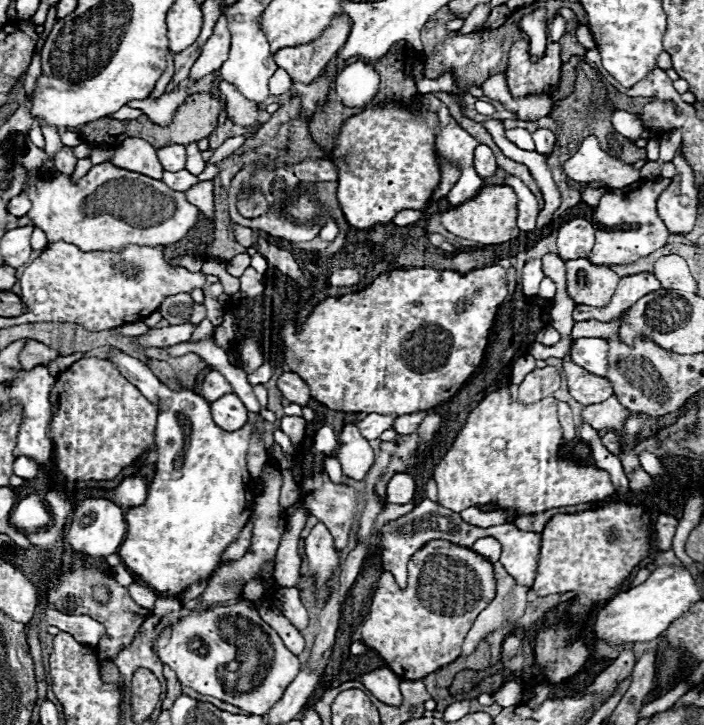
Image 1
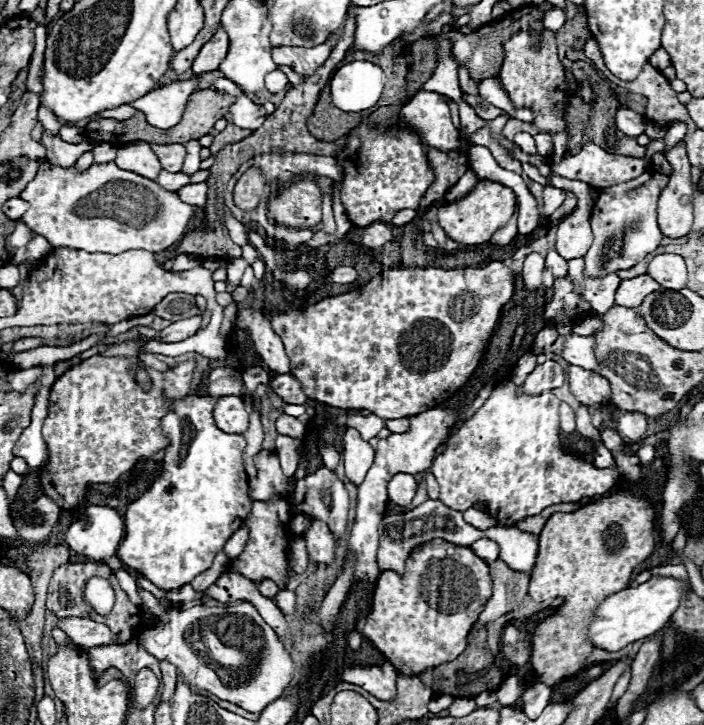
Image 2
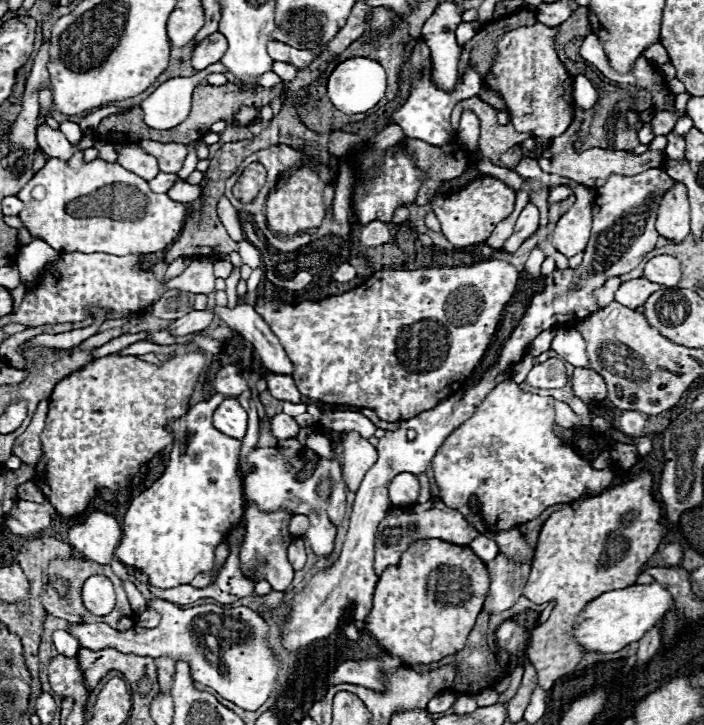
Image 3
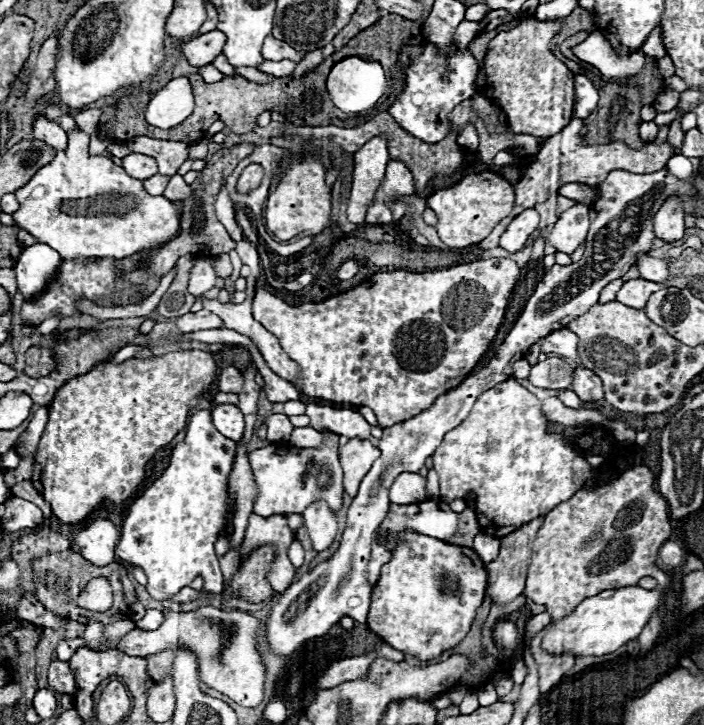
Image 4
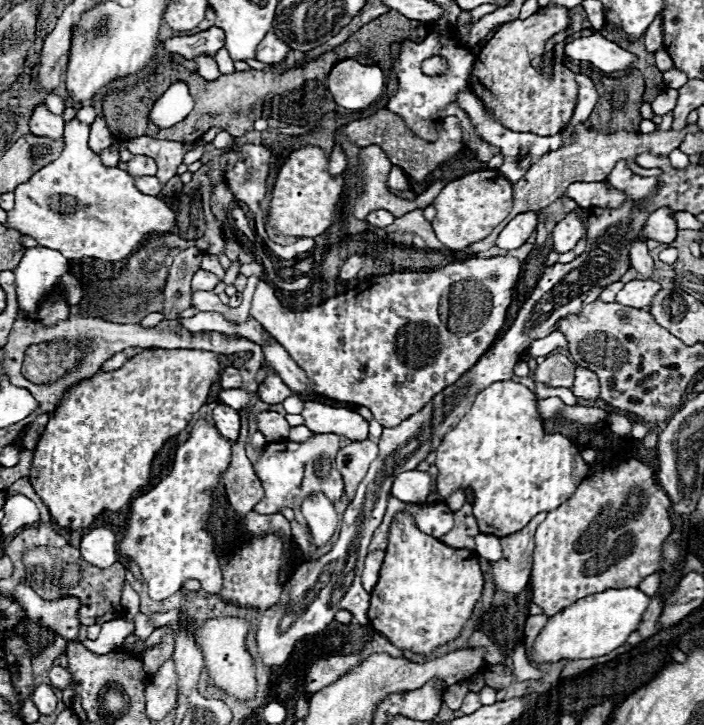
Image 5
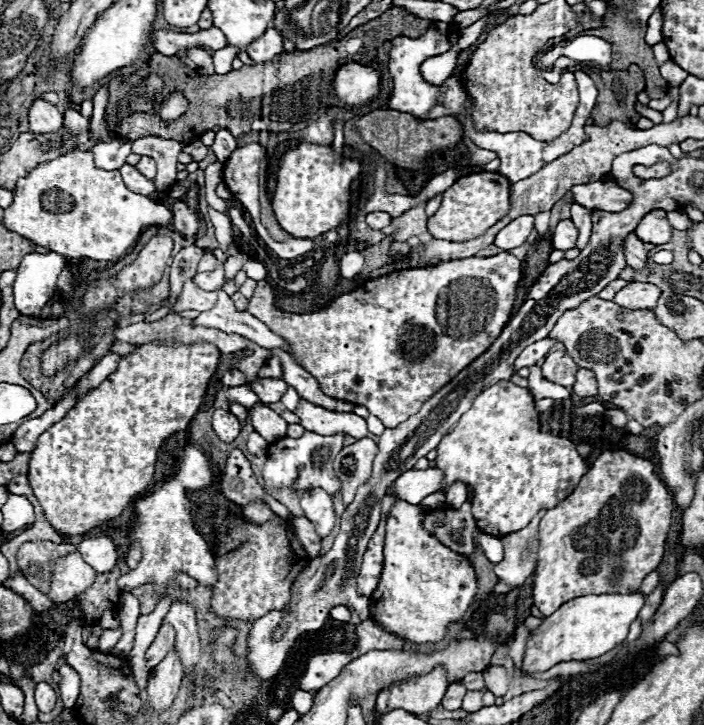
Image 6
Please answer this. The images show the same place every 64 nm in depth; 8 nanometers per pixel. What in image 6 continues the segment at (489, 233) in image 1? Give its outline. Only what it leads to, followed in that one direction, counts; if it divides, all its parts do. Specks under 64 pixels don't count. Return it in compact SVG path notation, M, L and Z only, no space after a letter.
M476 172L458 178L444 194L438 212L428 218L428 230L438 240L470 240L492 228L510 210L510 182L498 172Z

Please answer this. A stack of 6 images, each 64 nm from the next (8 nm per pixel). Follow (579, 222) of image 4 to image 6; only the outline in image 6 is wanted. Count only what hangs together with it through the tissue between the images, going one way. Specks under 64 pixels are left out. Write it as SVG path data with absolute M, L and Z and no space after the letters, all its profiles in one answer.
M562 220L556 230L554 230L554 236L552 236L552 246L556 250L570 250L576 246L576 238L578 238L578 228L574 226L572 220Z

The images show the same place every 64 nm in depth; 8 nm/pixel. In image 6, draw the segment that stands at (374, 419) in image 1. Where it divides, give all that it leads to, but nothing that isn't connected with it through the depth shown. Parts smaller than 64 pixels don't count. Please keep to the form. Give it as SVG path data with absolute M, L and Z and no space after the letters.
M302 400L294 414L300 416L300 424L308 432L316 432L316 434L340 434L342 432L356 440L366 438L368 434L366 420L362 416L356 416L354 412L334 412L334 410Z

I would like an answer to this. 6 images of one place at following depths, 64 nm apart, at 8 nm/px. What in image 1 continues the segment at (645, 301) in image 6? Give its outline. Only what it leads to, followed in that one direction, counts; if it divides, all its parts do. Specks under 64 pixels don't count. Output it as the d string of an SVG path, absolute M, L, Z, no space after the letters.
M638 272L632 276L624 276L618 282L616 294L610 298L610 302L602 308L594 306L576 306L572 312L574 322L586 322L586 320L600 320L600 322L610 322L620 318L622 312L626 312L636 300L642 296L654 292L660 288L660 282L654 274L650 272Z

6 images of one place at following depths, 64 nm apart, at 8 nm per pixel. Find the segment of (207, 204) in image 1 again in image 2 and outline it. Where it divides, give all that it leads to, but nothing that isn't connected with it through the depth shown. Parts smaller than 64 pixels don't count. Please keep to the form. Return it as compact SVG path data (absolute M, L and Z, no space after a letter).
M200 182L200 184L184 186L182 190L178 190L178 196L184 198L184 202L188 202L192 206L206 208L206 202L208 202L208 184Z

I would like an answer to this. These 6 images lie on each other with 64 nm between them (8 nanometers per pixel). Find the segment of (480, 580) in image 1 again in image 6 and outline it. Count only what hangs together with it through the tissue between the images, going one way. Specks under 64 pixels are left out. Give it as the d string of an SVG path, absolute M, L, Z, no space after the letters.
M396 500L386 520L384 570L378 588L370 596L370 616L386 632L426 646L440 642L448 624L460 622L478 592L478 580L468 556L452 552L422 528L422 508Z

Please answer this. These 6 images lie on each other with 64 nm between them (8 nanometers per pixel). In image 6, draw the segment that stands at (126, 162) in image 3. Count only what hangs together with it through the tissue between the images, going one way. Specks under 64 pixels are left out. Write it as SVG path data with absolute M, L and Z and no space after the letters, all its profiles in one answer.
M142 156L140 158L140 162L134 166L140 174L146 174L146 178L154 178L154 174L156 174L156 162L152 160L152 158L148 158L148 156Z

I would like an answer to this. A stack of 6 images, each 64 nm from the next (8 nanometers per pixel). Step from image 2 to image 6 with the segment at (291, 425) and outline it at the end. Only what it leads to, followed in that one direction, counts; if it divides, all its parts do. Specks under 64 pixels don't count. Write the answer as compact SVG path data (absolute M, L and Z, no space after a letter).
M256 404L248 412L250 412L250 418L252 418L254 430L260 436L264 436L268 442L276 442L278 438L284 438L286 436L288 422L280 414L276 414L274 410L270 410L268 406Z

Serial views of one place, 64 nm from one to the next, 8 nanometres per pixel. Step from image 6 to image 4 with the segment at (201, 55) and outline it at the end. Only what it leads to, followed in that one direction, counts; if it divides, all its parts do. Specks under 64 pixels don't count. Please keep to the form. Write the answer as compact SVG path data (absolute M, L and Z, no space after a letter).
M210 64L210 66L200 68L200 76L202 76L208 84L212 84L212 82L220 82L220 80L224 78L224 74L222 74L222 72L218 72L212 64Z

